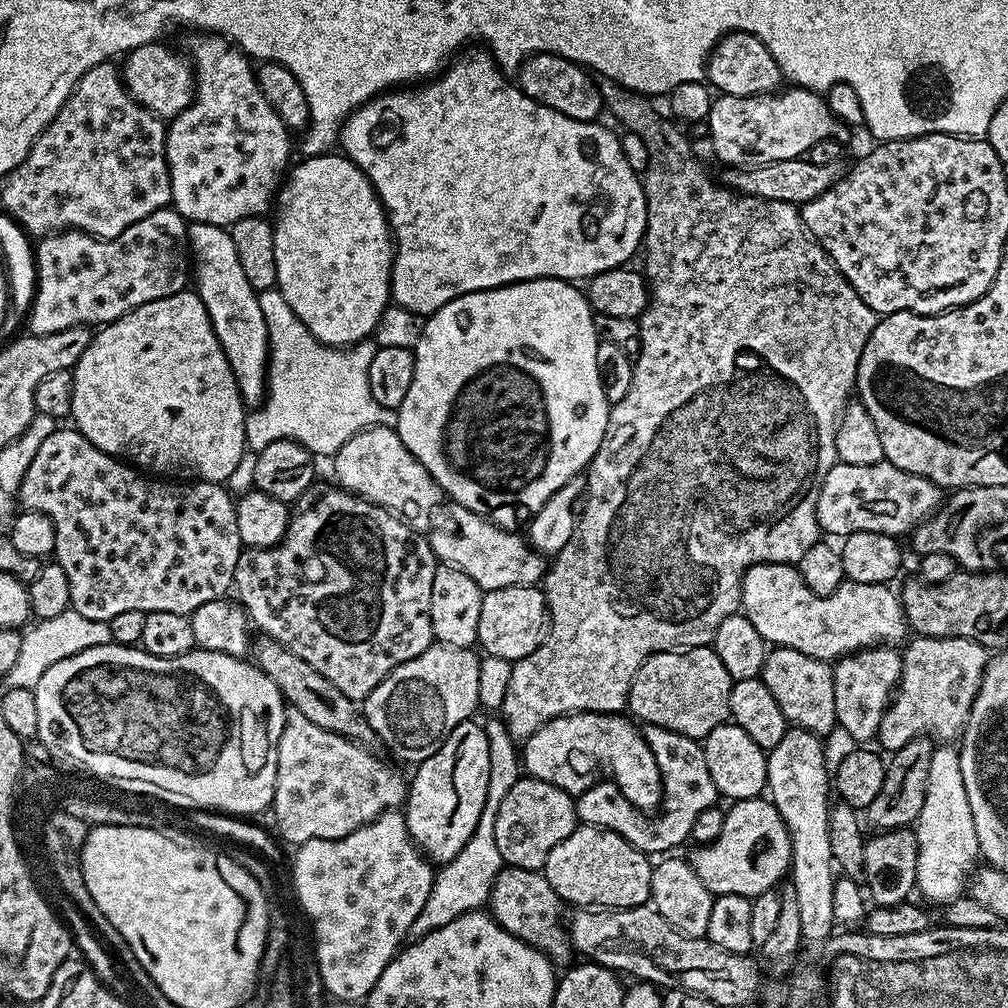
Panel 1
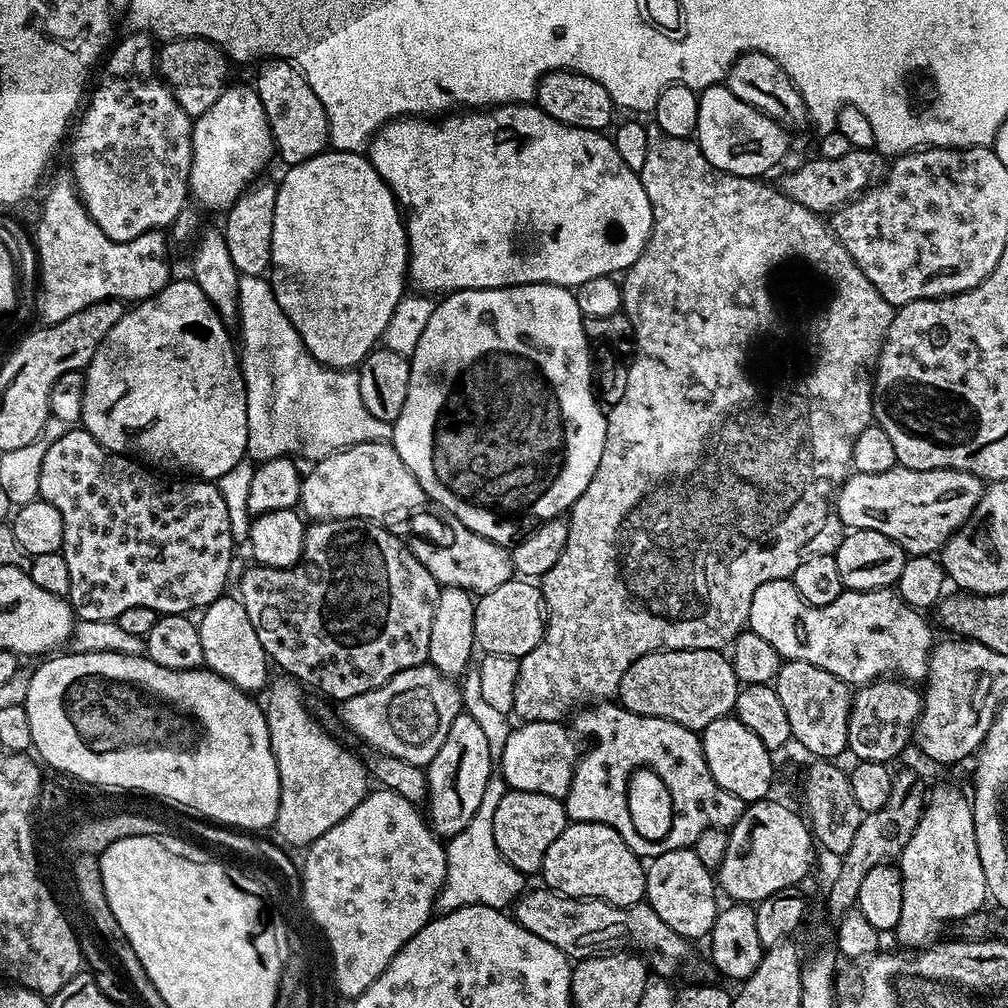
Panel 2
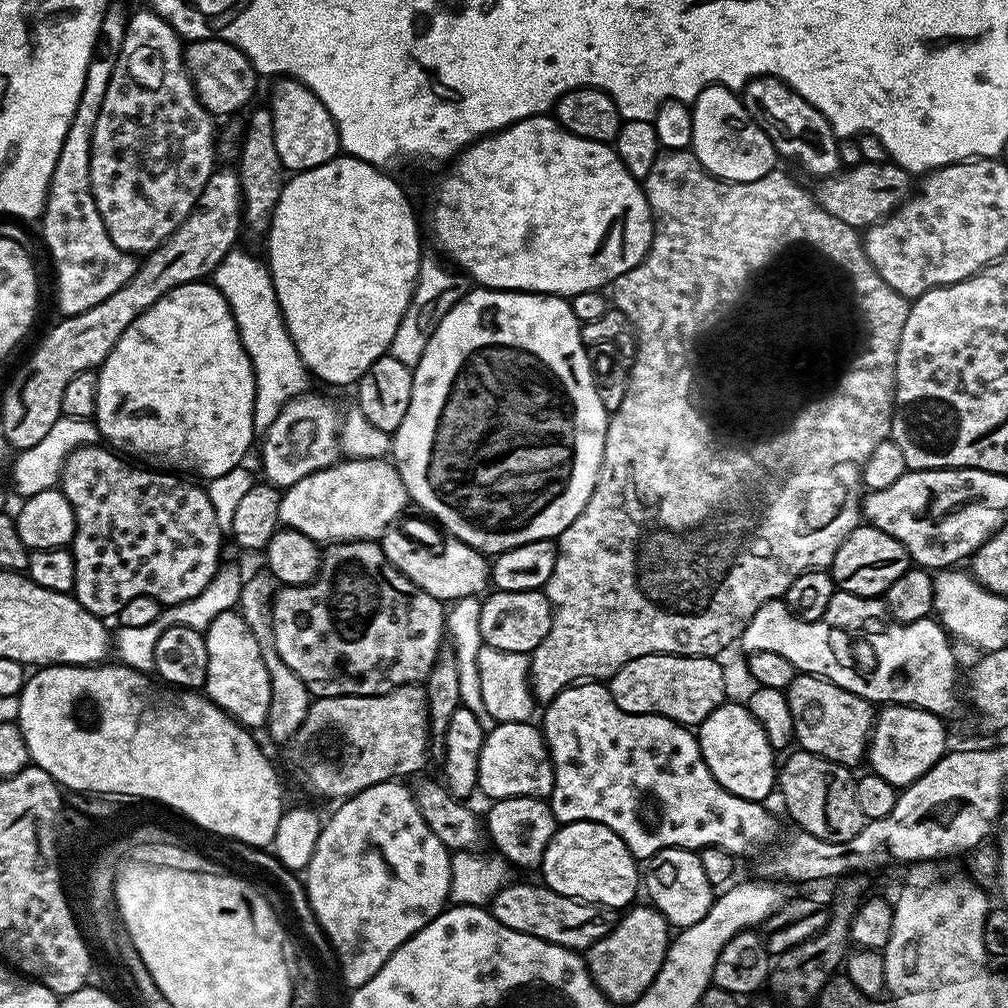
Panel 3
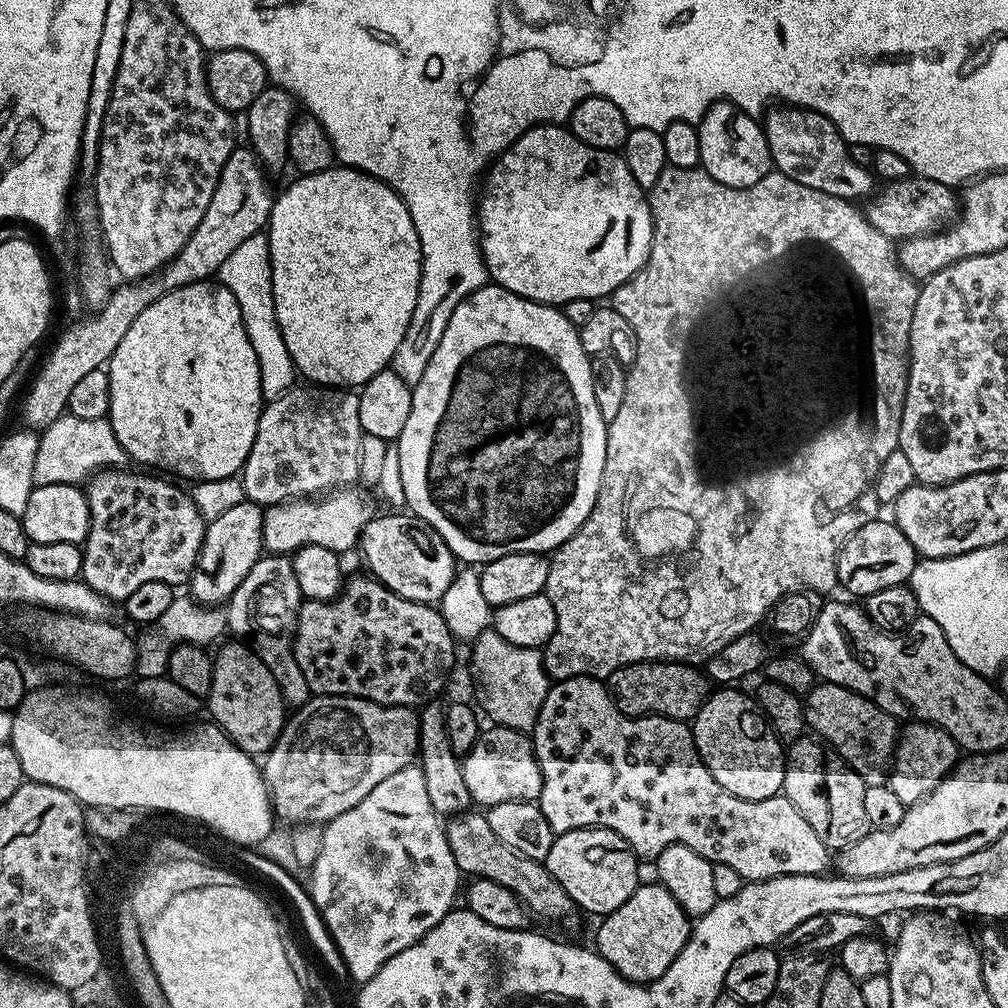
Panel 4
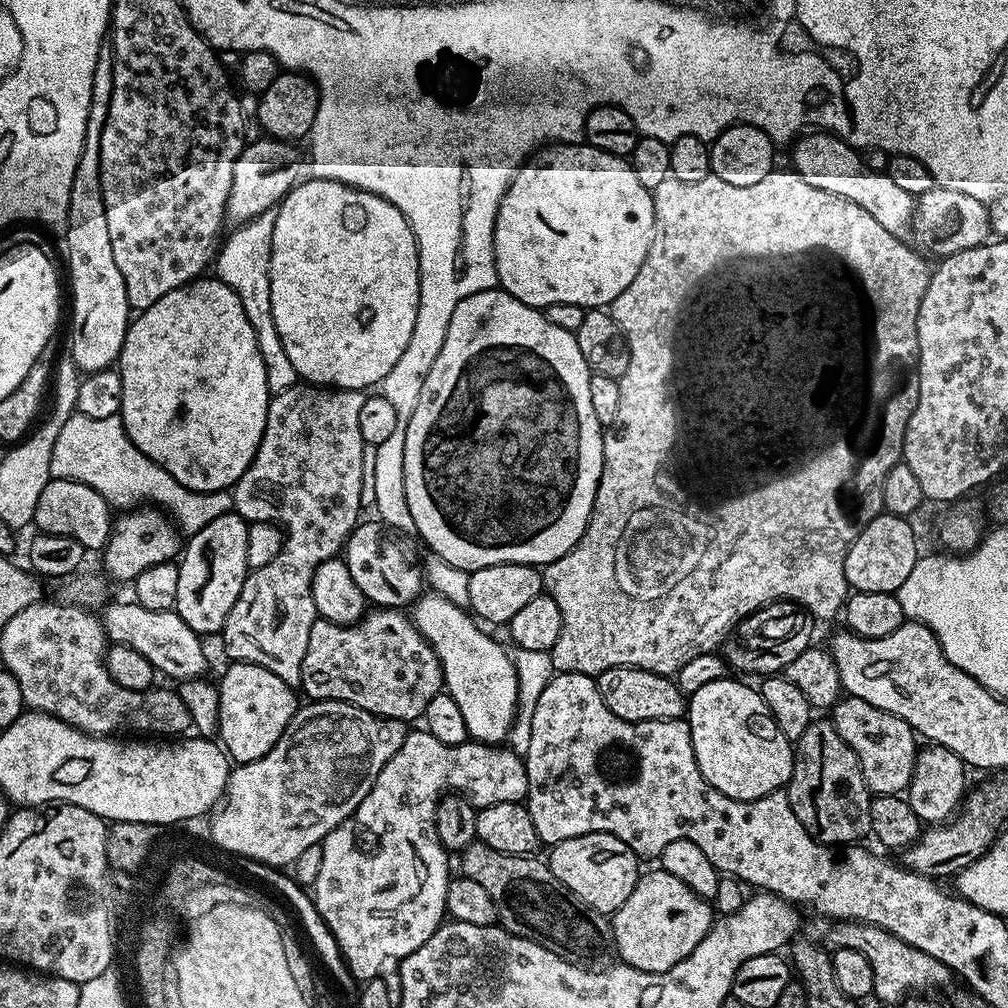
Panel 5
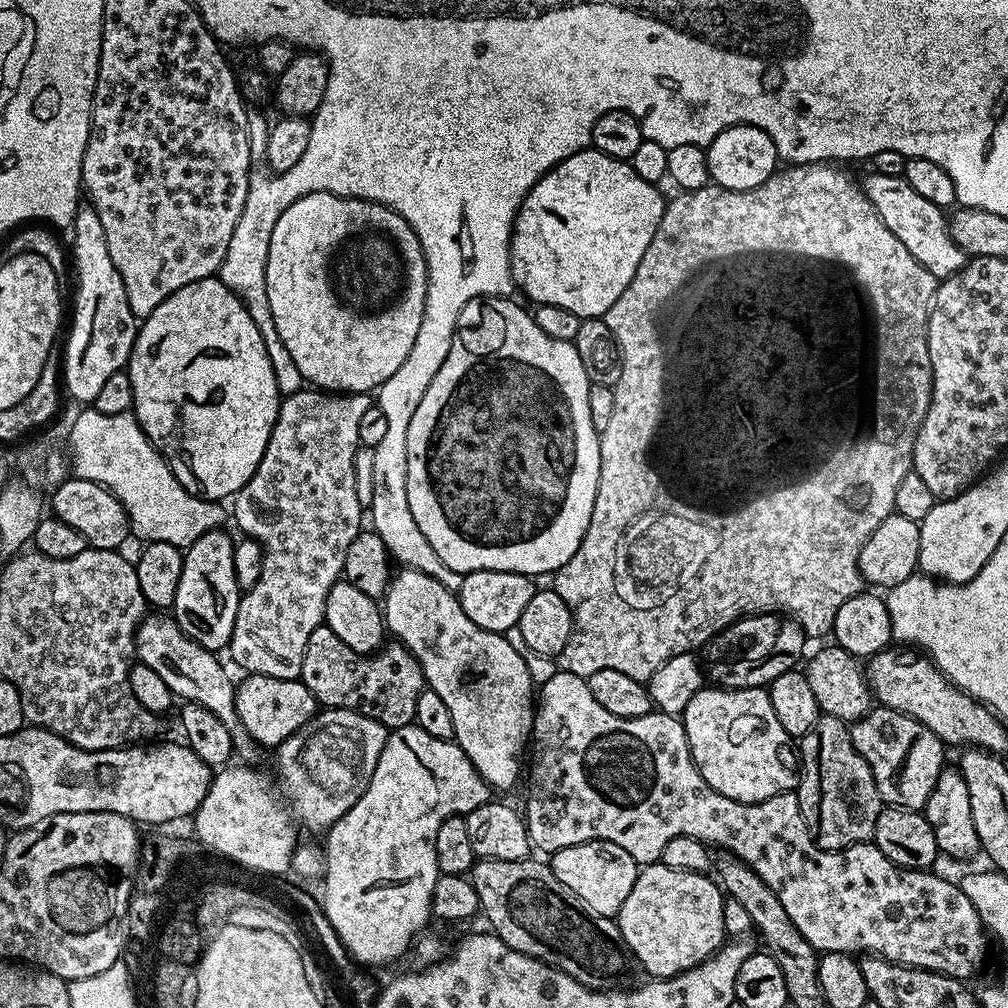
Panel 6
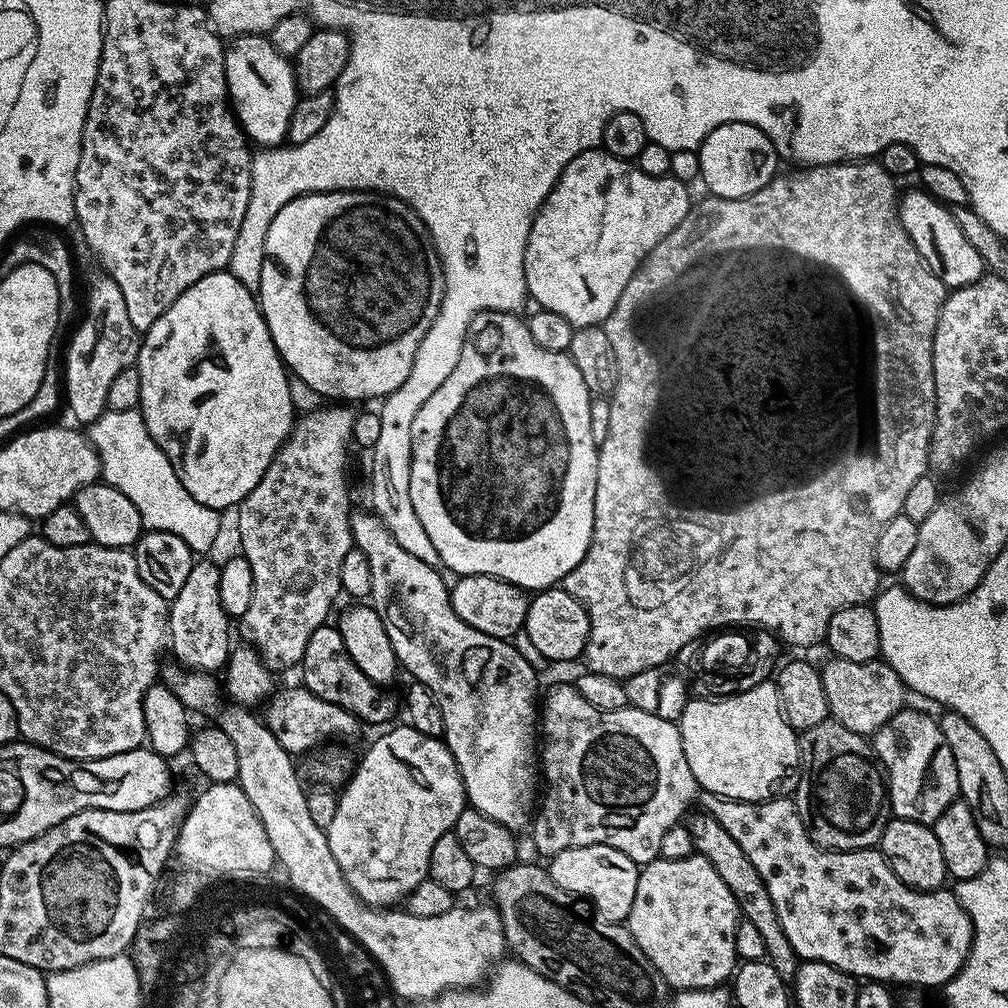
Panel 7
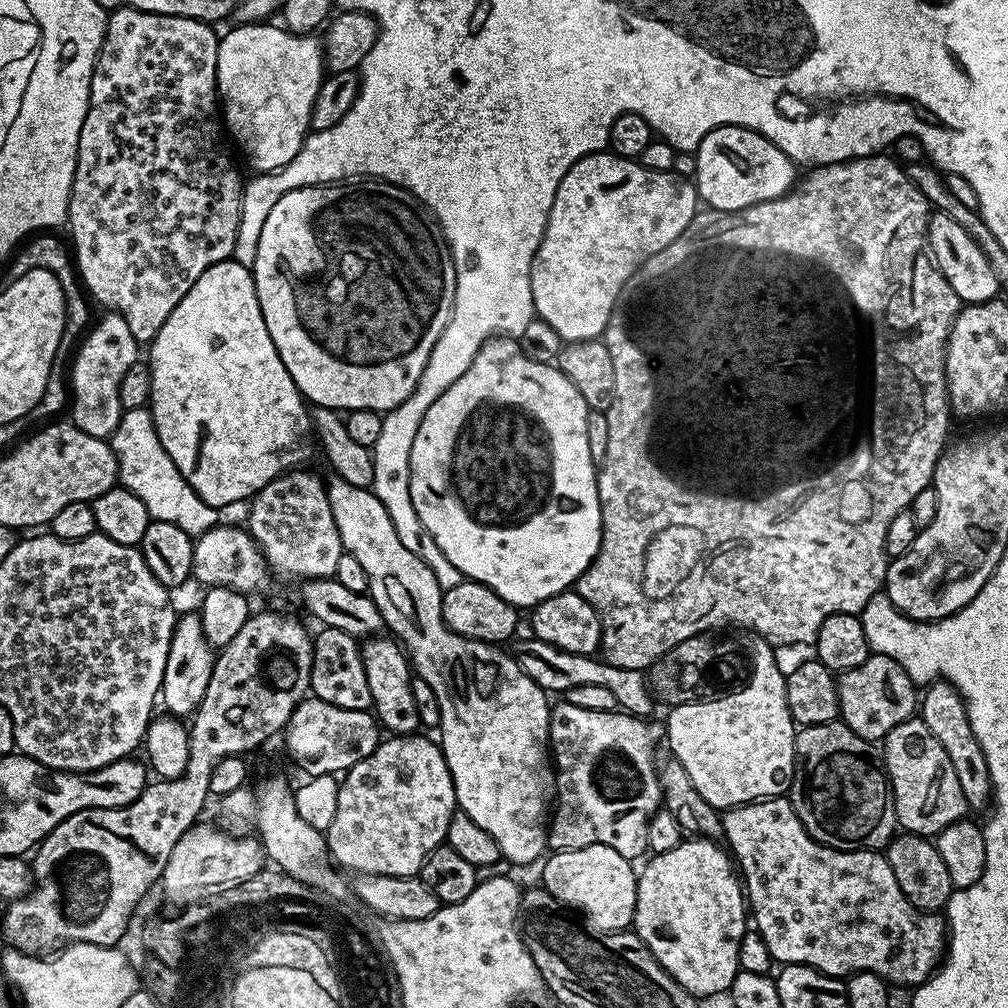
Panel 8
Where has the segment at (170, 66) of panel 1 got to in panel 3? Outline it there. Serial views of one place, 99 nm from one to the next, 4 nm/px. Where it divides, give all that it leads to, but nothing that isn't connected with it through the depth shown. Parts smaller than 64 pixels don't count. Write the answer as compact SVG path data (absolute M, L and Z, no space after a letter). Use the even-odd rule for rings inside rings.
M225 40L191 41L184 50L184 65L188 76L192 79L196 97L212 117L232 116L240 111L243 113L253 103L251 100L256 96L258 73L246 58L246 54L230 42Z

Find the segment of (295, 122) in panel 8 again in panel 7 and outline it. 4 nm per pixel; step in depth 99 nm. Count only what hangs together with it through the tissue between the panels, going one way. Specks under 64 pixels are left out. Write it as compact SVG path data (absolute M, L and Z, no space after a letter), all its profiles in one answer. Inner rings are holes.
M257 34L255 36L238 36L235 37L227 45L226 51L224 53L224 65L226 66L226 82L228 83L228 98L232 105L233 112L236 113L236 121L240 123L241 128L244 129L245 136L248 137L249 141L256 146L268 146L264 144L276 144L272 146L280 146L285 143L287 134L288 134L288 119L294 114L294 106L298 99L298 89L296 87L296 70L293 64L293 61L289 57L283 56L274 50L274 46L268 40L267 35Z

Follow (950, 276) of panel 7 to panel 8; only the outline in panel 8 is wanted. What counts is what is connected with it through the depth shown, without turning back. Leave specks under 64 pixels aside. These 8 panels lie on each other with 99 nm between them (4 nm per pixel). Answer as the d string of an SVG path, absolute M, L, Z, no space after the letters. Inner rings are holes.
M939 210L931 213L928 222L927 247L936 262L936 268L946 278L946 282L950 282L954 294L958 294L958 298L964 304L981 304L987 300L997 299L1001 287L994 274L994 266L990 266L978 242L970 238L970 234L966 234L966 230L962 230L962 226L954 222L954 218Z

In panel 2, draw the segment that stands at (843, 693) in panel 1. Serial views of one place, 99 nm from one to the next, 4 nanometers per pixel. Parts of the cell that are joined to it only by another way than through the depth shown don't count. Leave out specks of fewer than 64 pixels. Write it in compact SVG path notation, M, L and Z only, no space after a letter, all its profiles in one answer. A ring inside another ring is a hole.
M881 678L872 681L871 684L861 684L855 689L852 697L852 709L848 719L848 747L849 753L856 755L857 761L878 760L881 762L892 762L892 759L903 750L914 736L916 719L920 716L920 705L922 696L916 692L911 683L899 678Z

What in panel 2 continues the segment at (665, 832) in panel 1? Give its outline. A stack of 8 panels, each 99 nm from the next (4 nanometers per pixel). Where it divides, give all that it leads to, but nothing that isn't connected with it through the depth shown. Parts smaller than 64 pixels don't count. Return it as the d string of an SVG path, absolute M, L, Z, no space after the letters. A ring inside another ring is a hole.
M616 702L581 707L575 716L575 731L592 736L593 748L577 759L570 790L563 799L569 821L577 824L605 824L618 830L622 842L626 842L632 853L641 858L661 856L679 848L691 848L698 834L711 828L727 830L734 822L738 822L742 802L730 794L730 790L714 782L714 774L710 774L710 766L706 762L704 741L697 733L666 718L639 716ZM616 740L620 743L622 767L627 770L648 768L658 774L662 782L666 782L666 790L670 790L672 799L672 821L666 835L645 838L634 827L627 810L621 811L616 820Z

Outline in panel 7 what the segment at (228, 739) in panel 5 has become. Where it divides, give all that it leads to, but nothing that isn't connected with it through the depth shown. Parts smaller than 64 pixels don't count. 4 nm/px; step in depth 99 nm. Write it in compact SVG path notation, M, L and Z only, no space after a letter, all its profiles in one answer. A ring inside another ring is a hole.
M297 686L297 688L288 688L285 692L279 692L277 691L267 701L263 709L265 712L262 712L262 720L268 725L278 742L291 754L308 751L311 753L327 745L331 741L328 740L331 736L356 736L360 728L362 729L361 721L357 720L354 714L342 710L342 706L334 706L318 698L318 694L314 694L306 687Z

